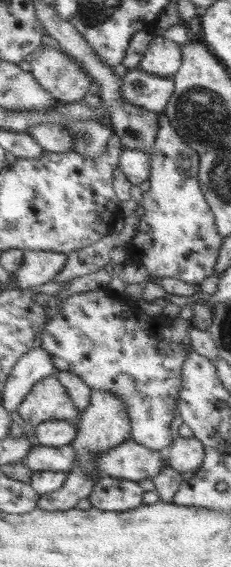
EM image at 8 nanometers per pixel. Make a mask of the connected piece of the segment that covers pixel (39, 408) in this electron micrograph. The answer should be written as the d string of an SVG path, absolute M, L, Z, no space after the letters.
M57 373L40 382L33 387L25 401L17 411L22 420L34 428L48 420L66 420L72 422L79 428L81 411L60 379Z

